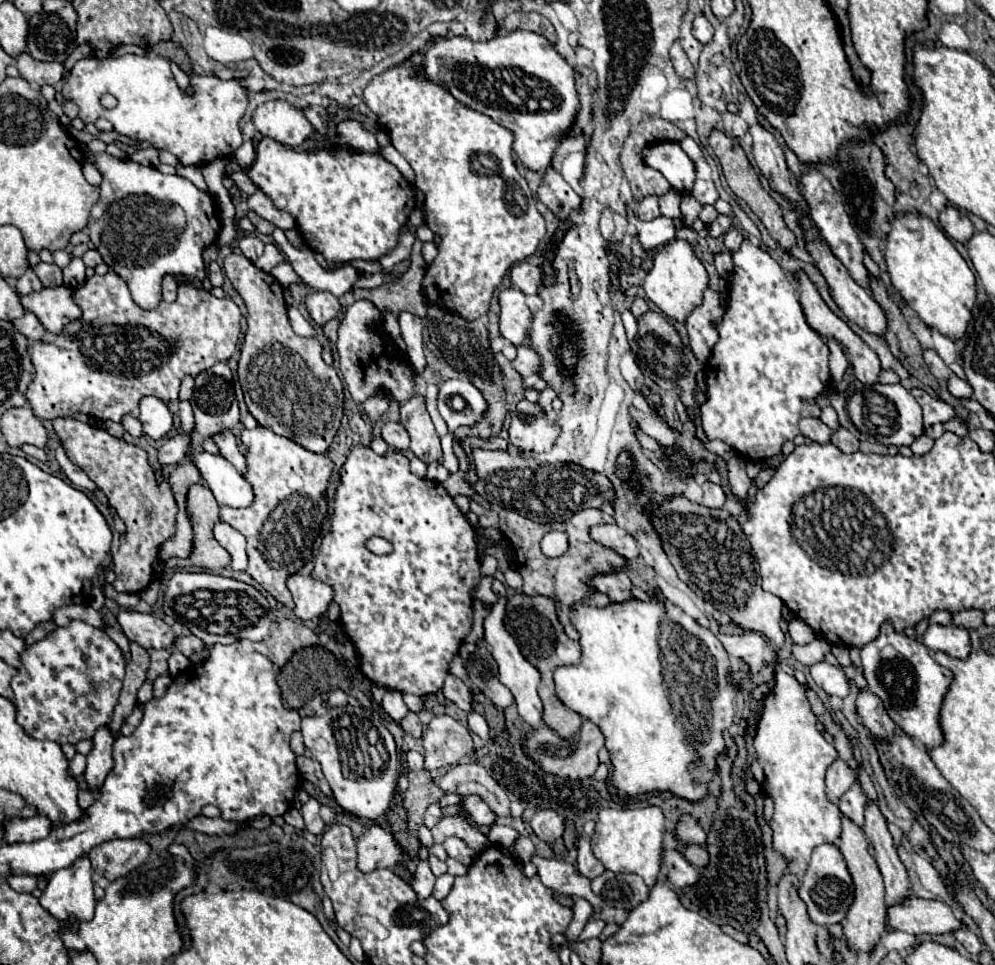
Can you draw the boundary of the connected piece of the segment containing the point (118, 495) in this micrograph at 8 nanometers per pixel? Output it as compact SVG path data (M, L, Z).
M58 417L52 423L66 453L102 489L110 505L116 507L120 519L126 523L126 535L120 539L120 551L114 555L114 587L124 593L140 593L156 577L150 565L158 561L160 545L176 533L178 505L168 479L154 473L146 451L134 443L126 443L124 439L76 421L74 417Z

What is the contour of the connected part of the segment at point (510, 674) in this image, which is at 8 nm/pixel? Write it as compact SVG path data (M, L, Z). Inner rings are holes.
M500 599L492 609L490 609L490 615L486 617L484 621L484 637L486 637L486 643L490 645L490 653L492 657L496 659L498 667L500 667L500 681L512 691L514 699L516 699L516 705L518 705L518 713L520 717L532 727L532 729L538 729L540 725L544 725L542 721L542 711L544 711L544 705L538 697L538 683L540 683L540 673L538 669L524 659L524 655L520 653L518 645L514 643L514 639L510 637L510 633L506 631L504 623L504 599Z

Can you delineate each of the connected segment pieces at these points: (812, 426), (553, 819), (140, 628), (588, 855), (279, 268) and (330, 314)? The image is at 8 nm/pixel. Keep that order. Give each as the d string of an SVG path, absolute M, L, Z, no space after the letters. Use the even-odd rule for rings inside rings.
M804 417L800 419L800 433L816 443L830 443L830 435L832 429L828 425L824 425L818 417Z
M540 809L530 821L534 833L546 843L554 843L564 833L564 817L556 809Z
M122 609L118 613L118 623L128 641L134 641L144 649L170 649L172 641L176 641L172 627L158 615Z
M582 835L578 839L578 871L588 877L588 879L594 879L598 877L600 873L604 873L604 865L600 859L596 859L596 855L592 853L592 847L590 847L590 837Z
M280 263L280 265L276 265L270 273L272 273L272 275L280 281L280 285L284 285L284 287L288 287L290 283L300 283L300 279L296 277L292 265L288 265L288 263Z
M312 291L306 295L306 307L310 317L314 319L314 323L324 325L330 319L336 319L342 311L342 305L338 303L338 299L328 293L328 291Z

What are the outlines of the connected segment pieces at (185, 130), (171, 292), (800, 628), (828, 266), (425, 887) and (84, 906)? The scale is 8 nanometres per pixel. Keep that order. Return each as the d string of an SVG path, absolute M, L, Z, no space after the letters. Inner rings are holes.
M122 55L122 57L102 57L102 59L98 57L80 59L70 71L66 85L62 87L62 95L72 99L80 107L78 117L84 123L94 123L98 117L106 117L114 125L116 133L136 141L146 141L156 149L168 149L180 159L182 165L206 165L216 157L232 157L234 151L244 143L238 123L248 105L248 91L240 85L240 81L220 79L216 75L204 75L204 83L196 81L192 85L192 93L186 93L176 85L174 75L170 71L170 61L162 55L144 55L144 57ZM106 93L116 97L118 103L114 109L102 107L100 99Z
M172 275L164 277L164 285L162 285L162 295L164 295L164 301L168 301L168 303L176 301L176 289L178 289L178 283L174 281L174 277L172 277Z
M794 619L794 621L790 623L788 631L790 631L790 637L792 637L792 641L794 641L796 645L806 645L806 643L810 643L810 641L816 639L814 631L812 631L804 621L800 621L800 619Z
M802 217L802 227L806 229L806 245L808 245L808 251L812 255L812 259L816 261L816 267L820 269L820 273L826 277L828 285L830 285L830 291L832 291L832 297L834 301L838 303L838 307L846 313L846 317L850 321L854 321L856 325L860 325L862 329L866 329L868 333L874 333L874 335L884 335L886 333L886 317L884 317L884 311L880 309L880 305L876 305L876 301L872 299L872 295L862 289L858 283L854 283L854 279L848 275L846 267L832 255L832 251L818 239L818 233L816 229L812 227L812 221L808 217Z
M420 861L420 863L418 863L418 869L416 869L416 873L414 873L414 879L412 879L412 887L414 887L414 891L418 893L418 897L422 897L422 899L428 897L428 895L432 893L434 881L436 881L436 877L434 877L434 873L430 871L428 861Z
M80 857L72 867L52 873L48 887L40 897L40 905L62 923L68 917L74 917L74 929L80 921L90 921L94 917L96 899L92 891L92 867L88 857Z

